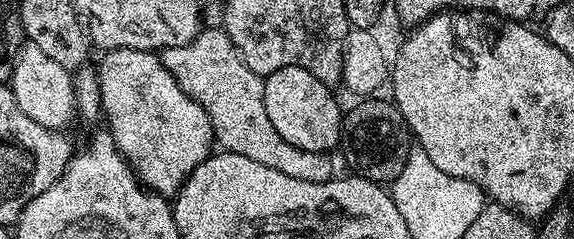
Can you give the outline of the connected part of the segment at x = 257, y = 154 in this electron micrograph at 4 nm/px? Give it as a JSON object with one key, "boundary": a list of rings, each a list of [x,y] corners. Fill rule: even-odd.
{"boundary":[[[202,27],[201,31],[187,46],[175,46],[164,49],[160,53],[163,66],[177,79],[181,89],[189,95],[203,110],[207,110],[207,118],[213,127],[214,141],[224,151],[243,154],[243,158],[252,158],[263,166],[271,166],[290,178],[300,178],[302,182],[323,182],[334,179],[333,156],[324,152],[312,152],[311,150],[299,150],[297,146],[291,146],[291,142],[283,137],[271,126],[271,118],[267,118],[267,110],[263,106],[264,79],[256,76],[254,72],[243,62],[243,58],[235,50],[231,38],[225,33],[224,27]]]}

